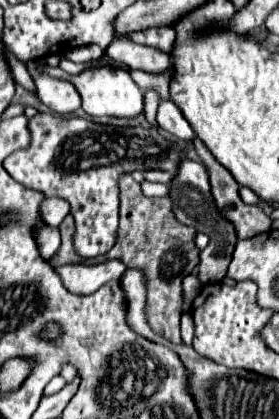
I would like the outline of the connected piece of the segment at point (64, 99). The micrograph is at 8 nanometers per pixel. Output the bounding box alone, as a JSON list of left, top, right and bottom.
[27,62,81,116]

